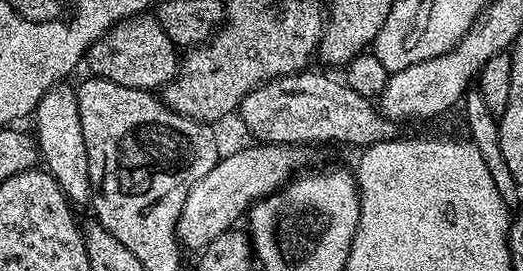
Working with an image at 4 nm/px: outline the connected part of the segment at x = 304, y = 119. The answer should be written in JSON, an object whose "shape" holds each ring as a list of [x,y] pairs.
{"shape":[[[314,69],[284,75],[263,83],[238,107],[237,114],[243,119],[254,140],[264,143],[310,145],[309,143],[347,143],[366,147],[379,141],[398,138],[398,124],[382,115],[374,102],[359,97],[340,78],[320,75]]]}

